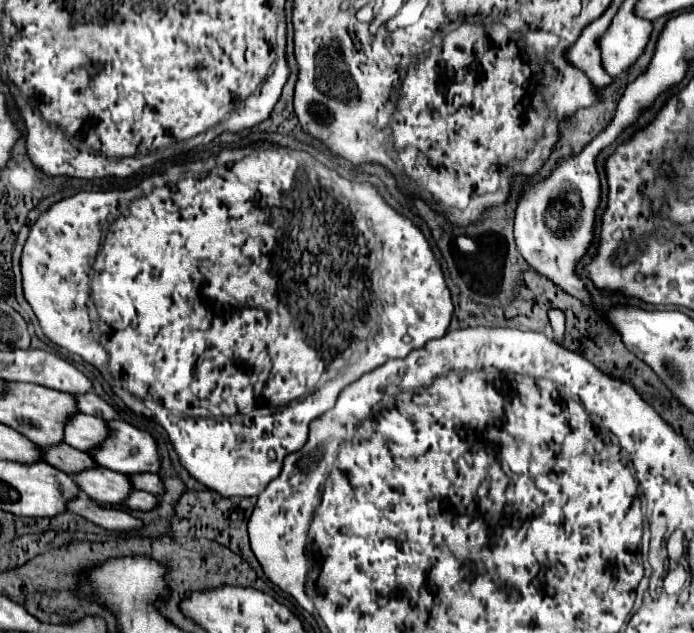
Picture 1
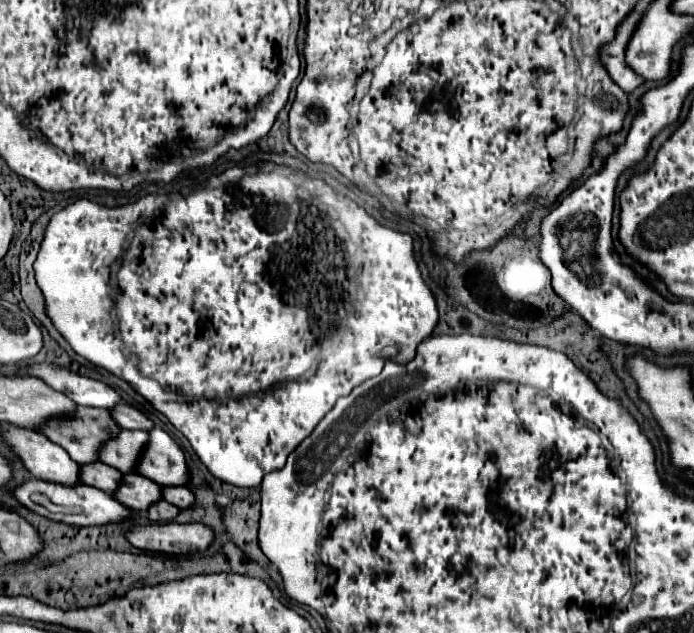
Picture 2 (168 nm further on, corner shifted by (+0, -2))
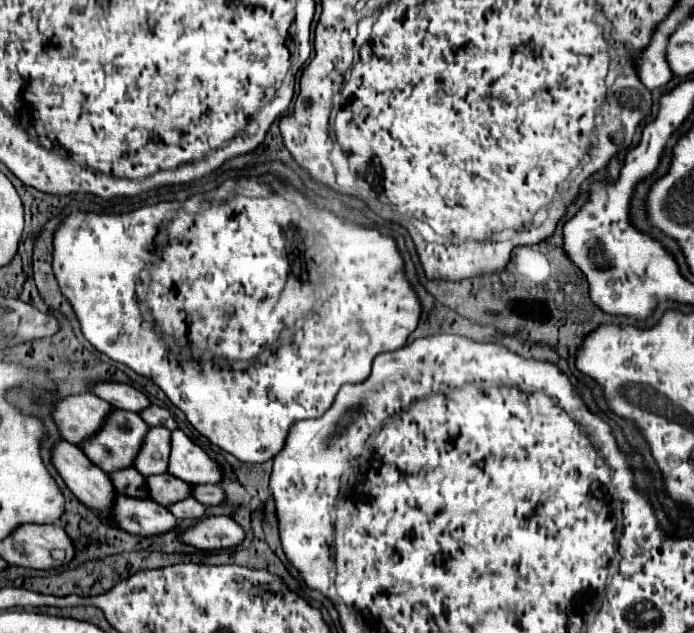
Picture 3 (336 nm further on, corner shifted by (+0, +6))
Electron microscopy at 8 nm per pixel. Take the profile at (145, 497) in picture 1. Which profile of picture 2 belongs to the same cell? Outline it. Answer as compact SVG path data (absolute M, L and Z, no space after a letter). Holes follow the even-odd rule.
M157 500L147 508L147 518L153 522L169 522L179 514L179 508L165 502L165 500Z

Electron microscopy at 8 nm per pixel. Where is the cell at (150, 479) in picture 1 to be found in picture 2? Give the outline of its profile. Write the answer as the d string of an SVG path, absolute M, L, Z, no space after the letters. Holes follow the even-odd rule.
M161 486L161 496L181 510L193 504L193 494L185 486Z

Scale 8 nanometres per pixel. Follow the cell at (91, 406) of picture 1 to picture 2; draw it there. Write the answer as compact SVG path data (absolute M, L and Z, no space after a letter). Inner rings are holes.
M117 402L111 410L111 418L127 430L151 430L153 422L149 418L145 418L139 410L135 410L133 406L125 404L125 402Z

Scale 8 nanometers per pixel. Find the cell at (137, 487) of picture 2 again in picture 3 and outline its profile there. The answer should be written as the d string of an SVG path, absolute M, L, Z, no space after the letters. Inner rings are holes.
M161 474L161 476L149 476L147 478L149 494L155 502L161 506L171 506L175 502L181 502L185 498L193 496L193 484L173 476L173 474Z

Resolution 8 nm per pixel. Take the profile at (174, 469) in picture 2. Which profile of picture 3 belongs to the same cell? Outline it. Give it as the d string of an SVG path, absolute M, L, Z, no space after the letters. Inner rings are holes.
M181 430L171 434L171 458L169 474L185 478L185 482L197 484L219 484L223 480L221 464L215 462L201 446L191 442Z

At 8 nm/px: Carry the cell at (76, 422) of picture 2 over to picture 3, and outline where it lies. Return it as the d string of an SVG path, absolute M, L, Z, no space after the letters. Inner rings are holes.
M115 410L115 414L109 414L109 422L105 422L105 430L101 434L97 434L97 438L93 438L93 442L85 442L83 452L85 456L97 464L103 472L113 474L117 470L123 468L131 468L135 464L135 458L141 450L143 438L149 432L149 424L143 422L143 418L135 412L127 412L127 410Z

